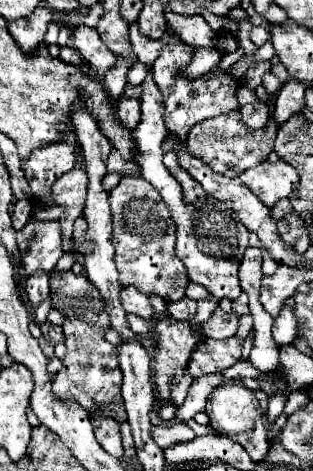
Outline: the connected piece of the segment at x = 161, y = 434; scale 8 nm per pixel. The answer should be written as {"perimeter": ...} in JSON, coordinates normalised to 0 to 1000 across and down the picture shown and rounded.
{"perimeter":[[[559,900],[559,904],[502,904],[489,909],[489,934],[502,934],[502,947],[527,953],[527,947],[565,943],[565,938],[604,938],[623,930],[623,917],[597,900]]]}

